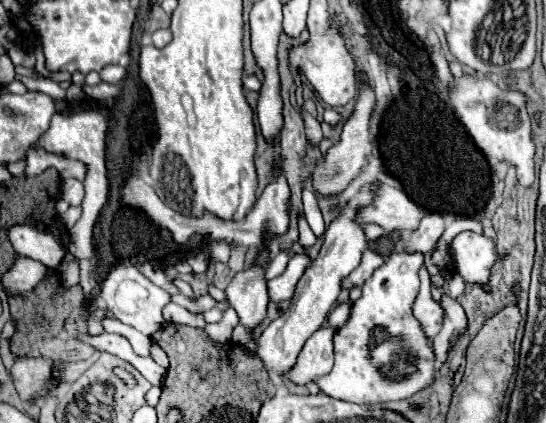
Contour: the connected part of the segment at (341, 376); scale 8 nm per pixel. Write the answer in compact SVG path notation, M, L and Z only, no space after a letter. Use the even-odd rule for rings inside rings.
M392 252L384 266L380 266L372 278L362 286L362 296L352 304L348 322L334 334L334 368L322 376L316 384L322 392L332 398L354 402L354 404L380 404L390 400L404 400L434 382L438 372L434 362L434 352L430 340L424 336L424 328L412 314L412 304L420 290L420 268L424 266L424 256L420 252ZM374 326L386 326L390 340L384 340L368 352L368 340ZM406 346L408 352L416 354L416 372L404 380L386 380L380 372L380 364L390 364L392 356Z

